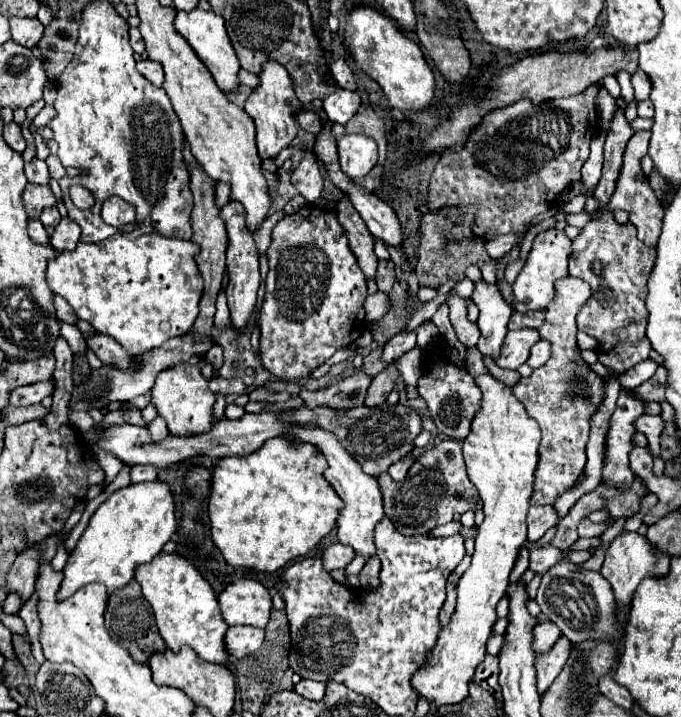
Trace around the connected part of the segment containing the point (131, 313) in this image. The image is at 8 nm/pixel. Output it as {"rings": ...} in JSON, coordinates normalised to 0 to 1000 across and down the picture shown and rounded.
{"rings":[[[209,308],[194,325],[170,325],[150,339],[117,339],[109,350],[88,350],[70,364],[70,397],[82,411],[103,423],[115,445],[129,448],[144,464],[170,473],[191,495],[209,495],[235,484],[250,470],[270,467],[291,442],[291,420],[300,392],[285,364],[288,353],[291,344],[282,336],[241,331],[220,314],[220,308]]]}

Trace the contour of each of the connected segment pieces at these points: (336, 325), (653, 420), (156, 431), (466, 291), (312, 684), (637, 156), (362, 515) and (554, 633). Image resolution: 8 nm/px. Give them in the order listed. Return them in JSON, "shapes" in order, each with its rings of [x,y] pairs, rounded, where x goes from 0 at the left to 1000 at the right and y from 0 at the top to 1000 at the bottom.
{"shapes":[[[[458,283],[408,308],[391,353],[396,378],[382,431],[382,501],[408,529],[443,529],[532,467],[537,386],[511,347],[493,297]]],[[[946,579],[946,582],[937,582],[934,584],[934,601],[946,604],[949,612],[952,612],[952,626],[957,635],[963,635],[963,623],[966,623],[966,612],[972,607],[972,598],[975,598],[975,587],[972,582],[957,582],[957,579]]],[[[229,582],[229,584],[217,593],[217,601],[220,601],[220,607],[223,607],[226,615],[238,615],[241,609],[250,607],[250,604],[247,604],[247,596],[244,596],[244,587],[241,587],[238,582]]],[[[684,388],[680,392],[671,395],[671,397],[661,406],[661,409],[667,409],[678,416],[687,416],[693,411],[693,406],[696,404],[696,395],[690,392],[690,389]]],[[[443,947],[438,955],[432,955],[432,964],[441,967],[443,972],[449,975],[458,975],[458,978],[470,978],[476,972],[476,964],[479,964],[479,953],[470,953],[470,950],[458,950],[458,947]]],[[[934,183],[925,197],[922,197],[922,208],[916,213],[916,236],[910,241],[910,252],[905,258],[905,266],[893,283],[896,294],[902,291],[916,291],[925,297],[925,308],[934,314],[937,319],[937,333],[952,344],[960,347],[963,336],[969,331],[969,319],[972,319],[972,303],[975,303],[975,289],[969,286],[969,280],[963,278],[960,266],[954,264],[952,252],[940,252],[940,222],[952,213],[952,199],[954,199],[954,183]]],[[[464,590],[432,593],[423,601],[423,607],[432,609],[432,612],[438,612],[438,615],[443,615],[443,618],[455,618],[458,623],[467,626],[470,635],[479,637],[482,654],[476,657],[476,668],[488,676],[488,682],[505,699],[505,707],[499,710],[499,718],[496,718],[496,727],[493,727],[496,755],[505,757],[505,760],[514,760],[523,771],[532,771],[535,780],[543,780],[552,771],[552,763],[549,763],[549,735],[564,721],[561,688],[558,688],[555,671],[549,665],[540,665],[529,654],[529,649],[517,640],[517,635],[499,621],[499,615],[493,612],[493,607],[488,607],[485,601],[470,598]]],[[[811,866],[805,869],[790,869],[787,872],[787,911],[799,908],[799,905],[808,905],[811,902],[811,894],[816,894],[816,888],[822,886],[822,880],[816,877],[816,872]]]]}

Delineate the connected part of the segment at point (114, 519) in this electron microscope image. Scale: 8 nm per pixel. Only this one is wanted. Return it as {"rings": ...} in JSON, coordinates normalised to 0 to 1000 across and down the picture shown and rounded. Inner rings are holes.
{"rings":[[[194,674],[167,685],[132,721],[123,746],[117,749],[112,766],[103,771],[85,833],[97,835],[109,830],[120,816],[141,810],[153,810],[159,824],[182,819],[197,805],[200,788],[223,782],[238,768],[241,757],[250,755],[258,738],[261,729],[256,715],[256,693],[247,674]]]}

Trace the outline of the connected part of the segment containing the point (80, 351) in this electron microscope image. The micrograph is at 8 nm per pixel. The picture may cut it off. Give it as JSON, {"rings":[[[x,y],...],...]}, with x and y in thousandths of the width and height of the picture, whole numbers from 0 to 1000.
{"rings":[[[88,450],[88,456],[91,456],[91,470],[100,476],[109,498],[126,495],[126,476],[123,476],[120,464],[117,464],[109,453],[94,453],[94,450]]]}

